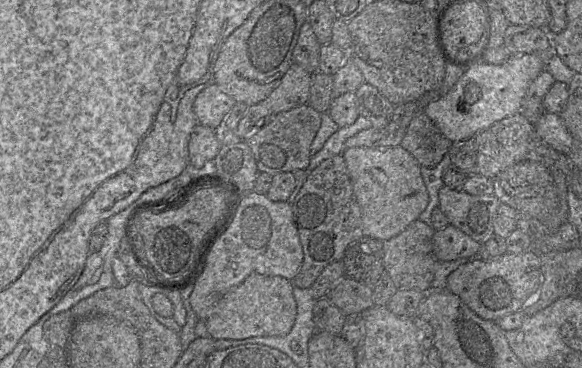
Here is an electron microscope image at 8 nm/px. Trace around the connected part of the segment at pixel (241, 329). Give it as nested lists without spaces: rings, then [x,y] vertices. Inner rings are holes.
[[[251,274],[213,306],[204,320],[209,336],[213,340],[237,340],[287,335],[297,314],[293,287],[292,281],[281,276]]]

